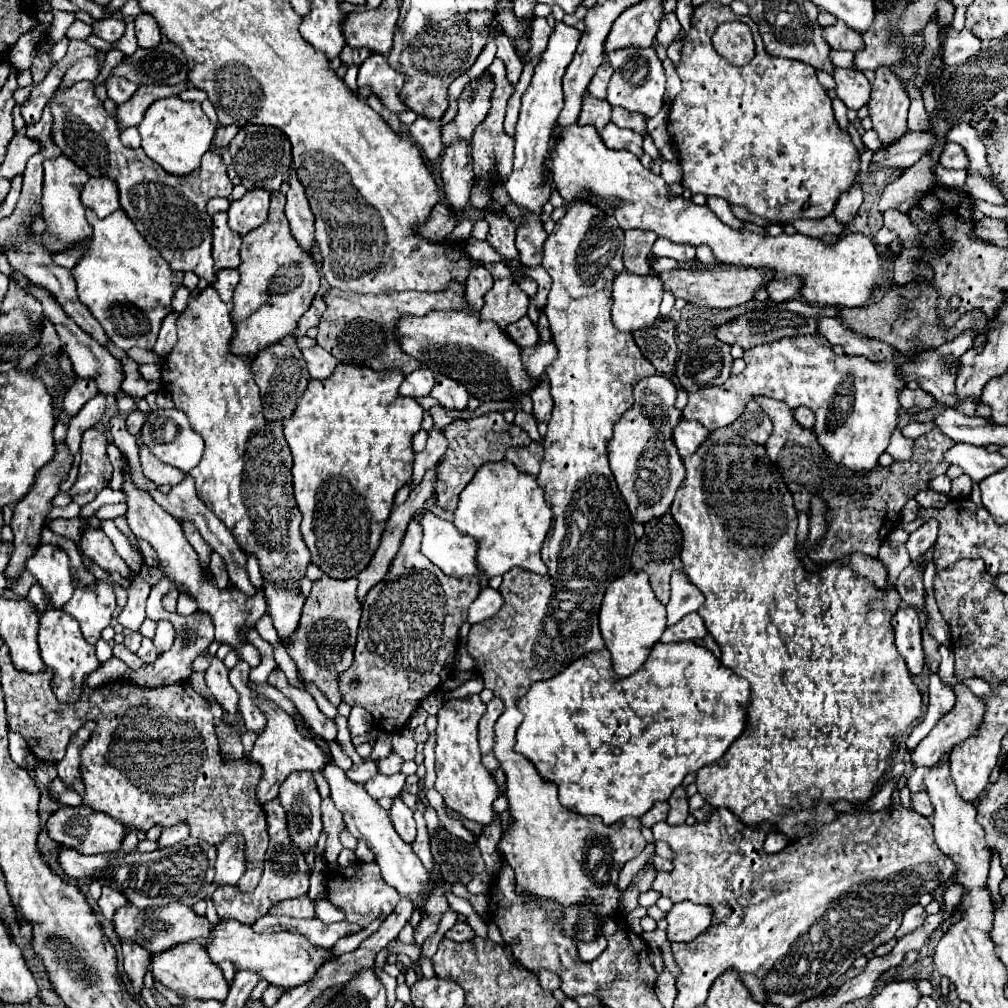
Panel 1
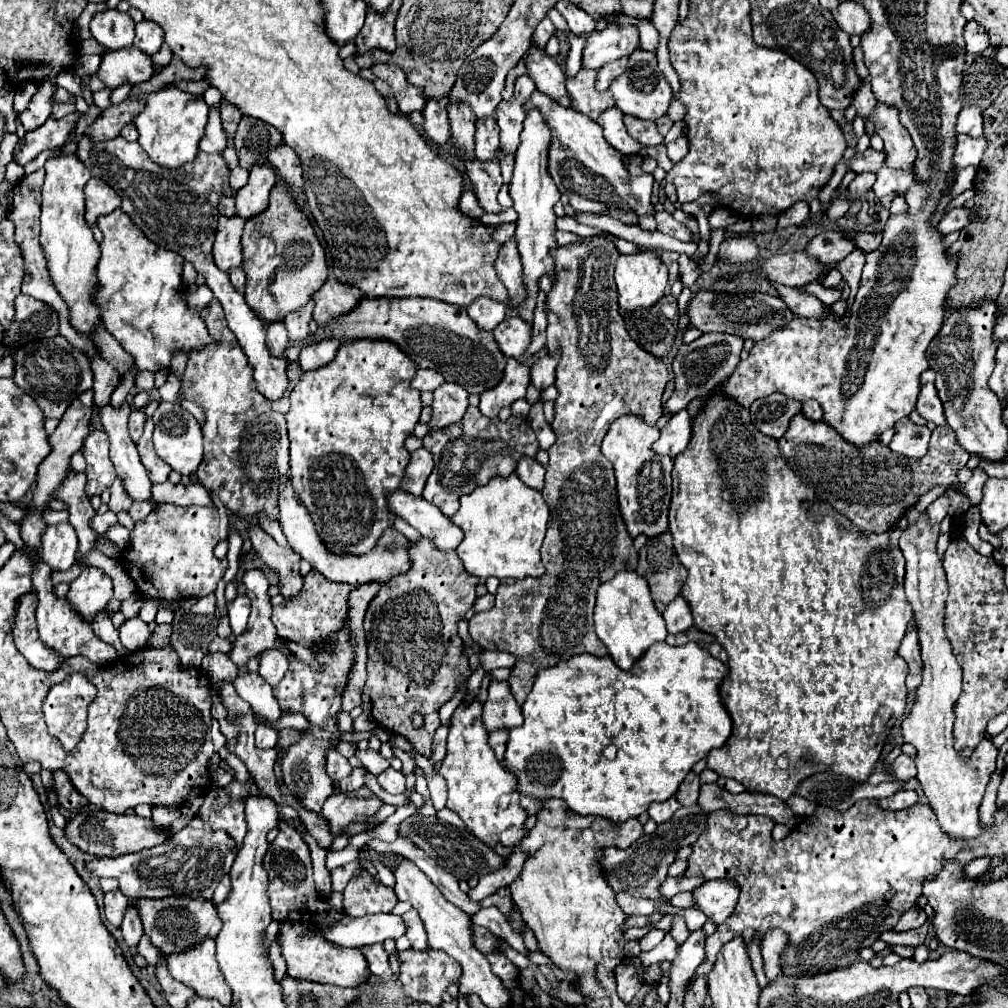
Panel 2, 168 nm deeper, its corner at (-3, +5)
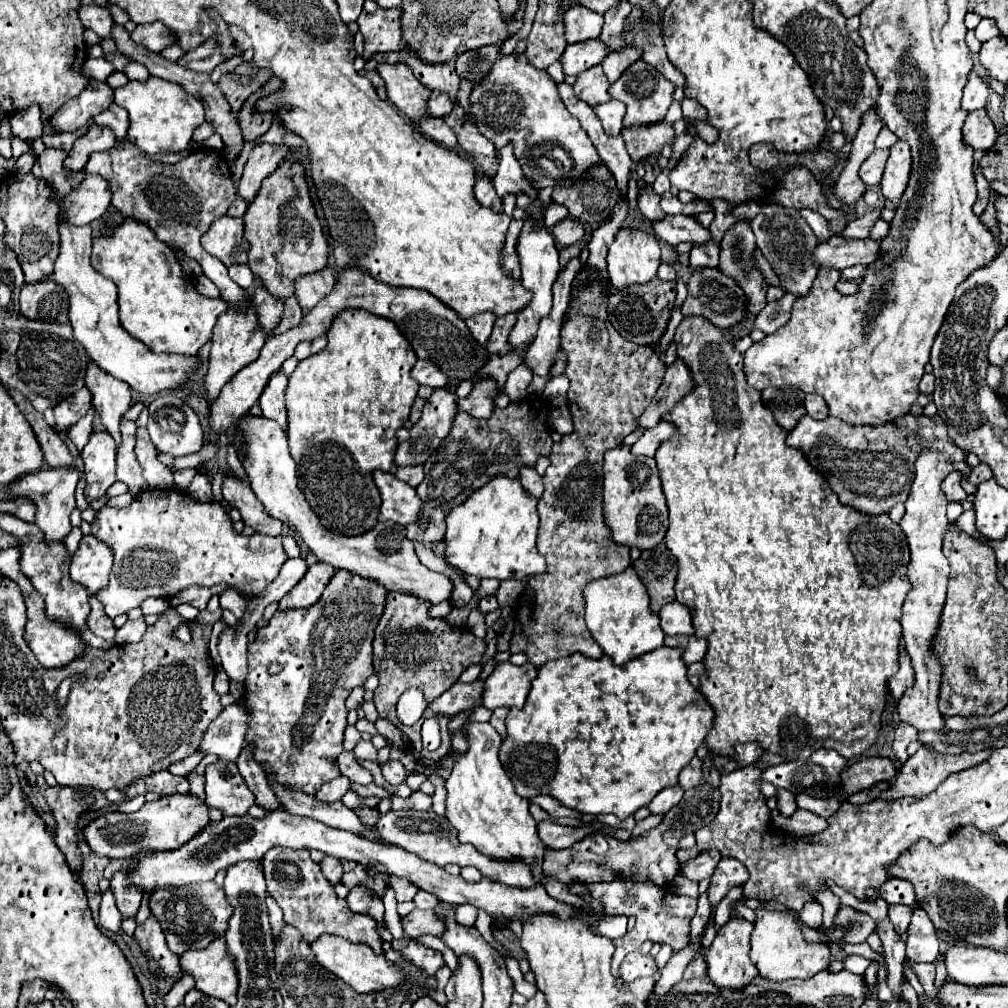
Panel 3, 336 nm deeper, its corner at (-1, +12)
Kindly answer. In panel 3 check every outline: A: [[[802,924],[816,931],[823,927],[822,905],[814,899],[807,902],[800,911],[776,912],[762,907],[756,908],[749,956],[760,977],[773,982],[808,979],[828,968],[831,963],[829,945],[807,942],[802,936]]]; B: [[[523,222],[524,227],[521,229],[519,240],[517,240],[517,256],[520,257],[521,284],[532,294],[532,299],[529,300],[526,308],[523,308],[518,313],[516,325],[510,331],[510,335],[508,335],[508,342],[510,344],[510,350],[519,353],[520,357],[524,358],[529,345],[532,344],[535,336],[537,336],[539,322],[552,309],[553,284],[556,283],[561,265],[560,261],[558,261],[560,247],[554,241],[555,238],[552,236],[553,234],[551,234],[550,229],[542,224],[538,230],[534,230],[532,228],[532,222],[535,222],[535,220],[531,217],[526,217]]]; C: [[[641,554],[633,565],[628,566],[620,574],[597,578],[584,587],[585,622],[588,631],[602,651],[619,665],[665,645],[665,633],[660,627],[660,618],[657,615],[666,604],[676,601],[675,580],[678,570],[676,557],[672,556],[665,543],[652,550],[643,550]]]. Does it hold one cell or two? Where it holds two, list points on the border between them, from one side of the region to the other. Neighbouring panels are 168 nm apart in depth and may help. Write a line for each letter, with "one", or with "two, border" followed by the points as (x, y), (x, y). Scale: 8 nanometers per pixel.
A: one
B: one
C: two, border (633, 565), (634, 571), (646, 589), (649, 608), (653, 613), (657, 614)

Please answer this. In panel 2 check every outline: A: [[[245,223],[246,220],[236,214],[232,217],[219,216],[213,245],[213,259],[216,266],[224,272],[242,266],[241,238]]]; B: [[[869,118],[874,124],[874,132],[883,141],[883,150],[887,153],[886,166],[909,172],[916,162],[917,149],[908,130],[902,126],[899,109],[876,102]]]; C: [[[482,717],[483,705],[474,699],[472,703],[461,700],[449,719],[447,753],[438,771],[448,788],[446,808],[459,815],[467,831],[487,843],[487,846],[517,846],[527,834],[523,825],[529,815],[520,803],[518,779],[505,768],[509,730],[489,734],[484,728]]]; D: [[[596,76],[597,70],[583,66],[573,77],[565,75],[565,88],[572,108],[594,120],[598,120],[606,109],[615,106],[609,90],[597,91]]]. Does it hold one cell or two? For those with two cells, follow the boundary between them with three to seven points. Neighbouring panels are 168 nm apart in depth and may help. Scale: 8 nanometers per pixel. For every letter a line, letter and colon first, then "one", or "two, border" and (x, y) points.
A: one
B: one
C: two, border (489, 734), (487, 742), (495, 758), (504, 766)
D: one

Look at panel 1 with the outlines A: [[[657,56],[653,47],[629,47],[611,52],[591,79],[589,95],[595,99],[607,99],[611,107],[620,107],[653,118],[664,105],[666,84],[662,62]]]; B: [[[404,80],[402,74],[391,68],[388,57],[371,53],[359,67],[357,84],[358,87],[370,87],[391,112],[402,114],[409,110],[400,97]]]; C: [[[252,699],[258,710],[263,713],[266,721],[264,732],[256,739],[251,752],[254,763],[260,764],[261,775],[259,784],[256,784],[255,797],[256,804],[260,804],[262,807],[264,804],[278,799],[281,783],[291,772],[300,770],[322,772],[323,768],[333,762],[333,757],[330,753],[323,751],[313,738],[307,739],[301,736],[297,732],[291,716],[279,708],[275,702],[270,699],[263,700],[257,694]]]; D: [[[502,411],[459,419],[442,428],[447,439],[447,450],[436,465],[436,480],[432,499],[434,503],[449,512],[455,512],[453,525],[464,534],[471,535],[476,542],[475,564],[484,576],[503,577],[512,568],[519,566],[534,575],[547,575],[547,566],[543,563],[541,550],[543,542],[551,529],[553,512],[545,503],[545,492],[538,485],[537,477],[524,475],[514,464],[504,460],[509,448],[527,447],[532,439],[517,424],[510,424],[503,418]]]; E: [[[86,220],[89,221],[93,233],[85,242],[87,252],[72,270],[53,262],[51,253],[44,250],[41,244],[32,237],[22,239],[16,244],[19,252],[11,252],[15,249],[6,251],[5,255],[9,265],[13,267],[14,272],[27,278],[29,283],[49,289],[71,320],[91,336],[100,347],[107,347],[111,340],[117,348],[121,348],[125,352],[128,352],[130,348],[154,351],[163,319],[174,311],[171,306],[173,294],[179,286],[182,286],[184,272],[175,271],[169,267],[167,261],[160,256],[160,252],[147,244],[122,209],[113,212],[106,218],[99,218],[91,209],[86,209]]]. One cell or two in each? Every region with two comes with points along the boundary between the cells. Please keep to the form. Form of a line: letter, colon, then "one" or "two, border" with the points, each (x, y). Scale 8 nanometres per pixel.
A: two, border (605, 59), (613, 69), (606, 87), (606, 98)
B: one
C: one
D: two, border (503, 459), (487, 462), (472, 477), (470, 482), (457, 496), (454, 511)
E: two, border (70, 270), (76, 285), (78, 299), (99, 322), (103, 331), (110, 339)

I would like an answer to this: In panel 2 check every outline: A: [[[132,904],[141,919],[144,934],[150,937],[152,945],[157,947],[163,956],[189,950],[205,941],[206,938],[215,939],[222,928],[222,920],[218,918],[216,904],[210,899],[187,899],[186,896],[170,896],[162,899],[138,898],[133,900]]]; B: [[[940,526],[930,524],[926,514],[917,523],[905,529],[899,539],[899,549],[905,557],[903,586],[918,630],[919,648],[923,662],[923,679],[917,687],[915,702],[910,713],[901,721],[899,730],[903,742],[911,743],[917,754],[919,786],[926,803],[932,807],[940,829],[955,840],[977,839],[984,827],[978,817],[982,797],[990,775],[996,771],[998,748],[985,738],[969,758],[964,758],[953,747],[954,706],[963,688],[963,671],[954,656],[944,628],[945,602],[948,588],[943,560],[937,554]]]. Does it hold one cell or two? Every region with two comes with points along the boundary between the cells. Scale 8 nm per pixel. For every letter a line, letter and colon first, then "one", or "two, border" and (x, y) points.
A: one
B: one

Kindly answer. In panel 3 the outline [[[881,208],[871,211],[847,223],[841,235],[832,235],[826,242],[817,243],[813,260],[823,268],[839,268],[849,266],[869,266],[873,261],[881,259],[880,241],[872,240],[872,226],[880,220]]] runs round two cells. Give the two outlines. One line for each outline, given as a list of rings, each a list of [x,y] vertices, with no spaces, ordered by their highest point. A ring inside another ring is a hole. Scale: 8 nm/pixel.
[[[874,207],[871,211],[867,212],[867,214],[861,216],[861,218],[858,217],[857,220],[852,220],[847,223],[841,235],[851,239],[865,239],[870,237],[872,226],[881,218],[880,211],[881,208]]]
[[[832,235],[826,242],[817,243],[813,260],[823,268],[839,268],[844,270],[849,266],[869,266],[873,261],[881,259],[880,241],[845,238],[842,235]]]

